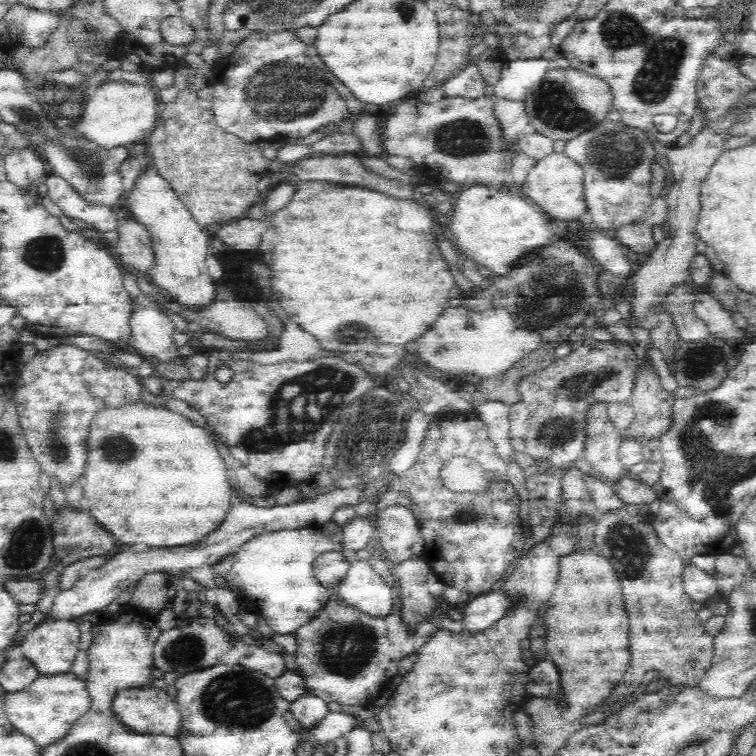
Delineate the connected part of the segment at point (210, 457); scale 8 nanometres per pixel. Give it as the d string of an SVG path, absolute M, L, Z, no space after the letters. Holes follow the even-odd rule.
M140 400L124 404L120 408L106 406L93 416L88 426L87 440L88 462L84 468L84 480L81 480L84 482L84 503L85 506L90 504L88 511L112 533L120 548L126 548L128 544L145 544L151 549L158 546L188 546L204 540L224 522L232 506L226 466L210 435L202 427L194 425L190 419L159 404L152 406ZM148 436L150 440L168 436L168 442L174 444L168 446L168 464L144 464L160 458L160 454L164 454L166 458L166 446L162 448L164 452L154 452L150 448L148 454Z

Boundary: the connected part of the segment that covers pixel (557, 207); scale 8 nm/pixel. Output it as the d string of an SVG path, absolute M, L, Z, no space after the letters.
M553 151L537 161L517 190L524 197L538 204L551 220L578 221L581 215L587 212L583 194L582 168L576 164L576 161L570 160L565 152Z

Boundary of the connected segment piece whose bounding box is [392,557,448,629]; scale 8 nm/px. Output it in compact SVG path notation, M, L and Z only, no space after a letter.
M416 557L392 569L399 591L400 619L410 629L434 620L438 613L444 614L448 608L441 598L430 595L426 589L426 576L430 571L430 566L422 558Z

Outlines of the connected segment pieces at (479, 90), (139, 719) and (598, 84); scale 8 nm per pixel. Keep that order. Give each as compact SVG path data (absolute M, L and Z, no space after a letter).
M476 62L468 65L456 76L451 76L442 86L443 96L462 96L468 100L484 97L487 82L480 75Z
M148 687L128 688L118 692L112 701L112 711L120 720L122 727L129 732L134 731L140 735L166 735L169 737L179 737L182 729L182 718L173 701L165 690Z
M552 67L533 86L523 103L532 130L555 141L568 141L606 120L606 114L613 110L613 94L608 83L597 76L572 67Z

